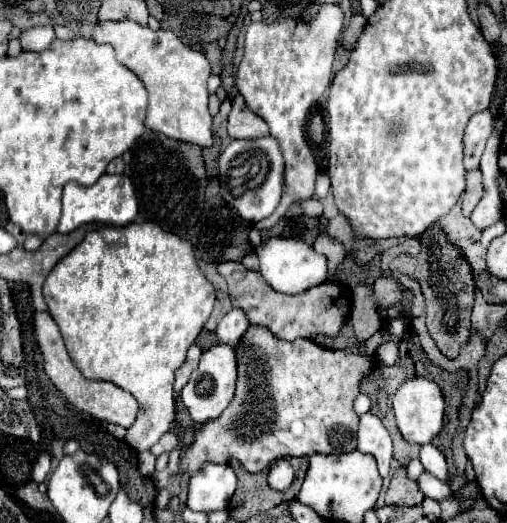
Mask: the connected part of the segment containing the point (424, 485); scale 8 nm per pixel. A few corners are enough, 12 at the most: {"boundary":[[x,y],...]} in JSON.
{"boundary":[[429,471],[417,479],[419,489],[431,499],[453,499],[447,483]]}

